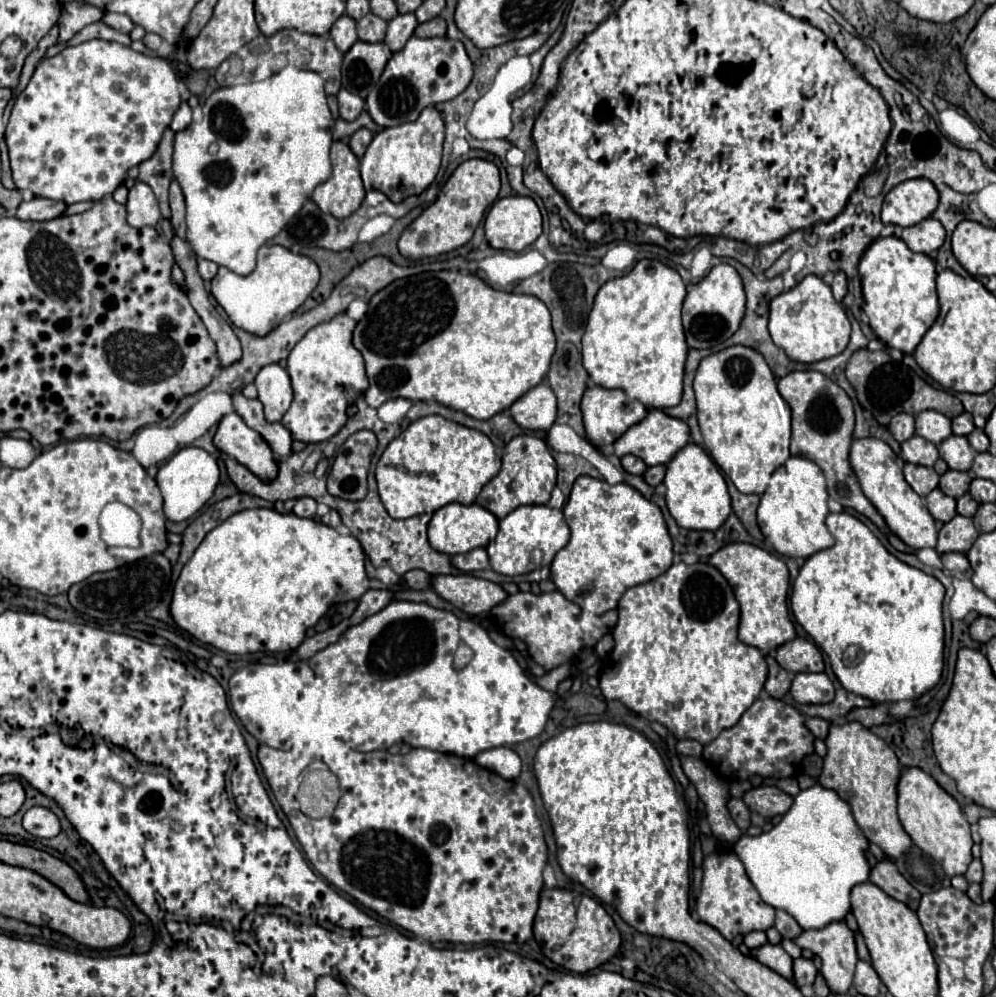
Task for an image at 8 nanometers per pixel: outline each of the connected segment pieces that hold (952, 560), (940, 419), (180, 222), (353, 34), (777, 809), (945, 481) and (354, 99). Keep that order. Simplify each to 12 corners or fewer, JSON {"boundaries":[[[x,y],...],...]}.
{"boundaries":[[[943,553],[943,567],[957,579],[971,579],[965,553]],[[939,411],[915,415],[915,433],[939,445],[951,419]],[[171,181],[169,205],[175,235],[185,239],[185,201]],[[349,15],[333,23],[329,37],[341,53],[357,41],[357,21]],[[777,787],[749,789],[743,801],[763,817],[783,815],[793,797]],[[965,471],[941,475],[939,489],[949,497],[967,493],[971,477]],[[347,89],[339,91],[339,115],[345,121],[359,117],[365,101]]]}

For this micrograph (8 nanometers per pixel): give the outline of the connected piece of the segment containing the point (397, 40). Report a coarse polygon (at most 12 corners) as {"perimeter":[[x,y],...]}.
{"perimeter":[[413,13],[397,15],[387,25],[385,45],[405,47],[417,27]]}

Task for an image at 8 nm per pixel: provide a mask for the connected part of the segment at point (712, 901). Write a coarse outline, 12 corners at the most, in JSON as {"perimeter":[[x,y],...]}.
{"perimeter":[[733,851],[703,861],[697,915],[725,939],[773,927],[775,909]]}

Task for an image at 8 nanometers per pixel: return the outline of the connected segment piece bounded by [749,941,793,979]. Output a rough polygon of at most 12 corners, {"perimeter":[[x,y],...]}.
{"perimeter":[[767,941],[749,953],[769,969],[791,979],[793,959]]}

